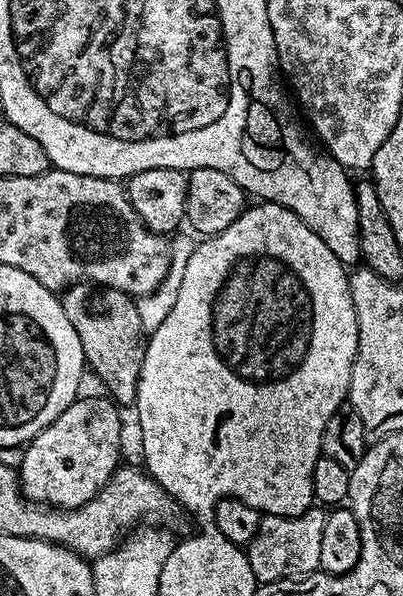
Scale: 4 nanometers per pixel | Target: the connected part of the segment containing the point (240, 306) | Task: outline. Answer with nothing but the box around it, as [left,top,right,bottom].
[137,202,357,517]

